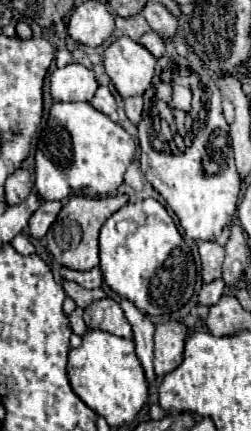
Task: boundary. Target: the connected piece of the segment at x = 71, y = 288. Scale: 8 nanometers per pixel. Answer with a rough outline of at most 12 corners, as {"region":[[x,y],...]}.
{"region":[[62,280],[64,292],[86,308],[90,302],[106,296],[100,288],[86,290],[76,282]]}

